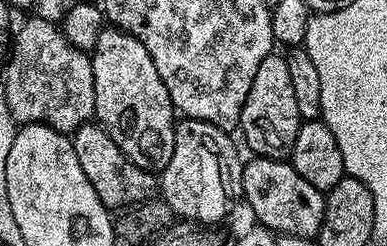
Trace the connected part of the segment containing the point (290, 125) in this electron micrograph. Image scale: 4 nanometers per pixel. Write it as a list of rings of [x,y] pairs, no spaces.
[[[272,51],[265,59],[261,59],[261,67],[257,67],[257,75],[253,75],[253,87],[249,87],[249,95],[243,104],[239,129],[254,156],[269,157],[272,161],[281,161],[290,158],[293,143],[297,143],[297,131],[300,124],[297,98],[293,96],[293,83],[289,79],[289,63],[282,52],[279,54],[279,51]]]

